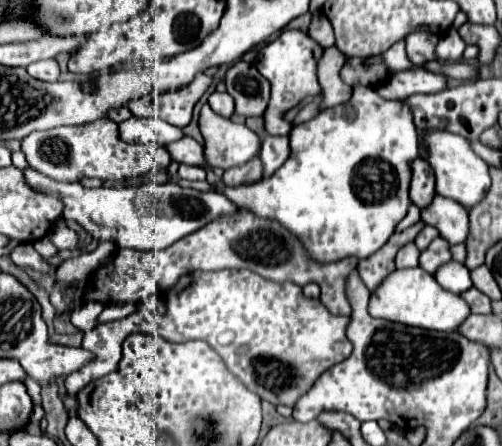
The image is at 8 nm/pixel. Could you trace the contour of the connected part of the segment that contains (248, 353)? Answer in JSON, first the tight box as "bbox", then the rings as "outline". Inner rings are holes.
{"bbox":[64,269,352,407],"outline":[[[222,269],[214,273],[194,271],[188,275],[182,275],[178,281],[180,281],[178,285],[166,291],[164,315],[158,315],[148,309],[140,309],[124,319],[104,323],[94,327],[92,331],[86,331],[82,347],[94,353],[94,361],[82,367],[80,371],[70,373],[64,379],[66,391],[78,393],[90,381],[96,381],[98,377],[104,377],[110,371],[114,371],[120,361],[120,345],[124,337],[136,331],[158,335],[172,343],[186,343],[192,339],[206,341],[224,359],[230,373],[234,373],[252,393],[256,393],[262,401],[268,401],[272,405],[288,405],[288,407],[294,407],[296,401],[304,393],[308,393],[308,389],[326,369],[330,369],[334,363],[344,361],[352,353],[352,343],[346,337],[346,325],[350,323],[350,317],[332,315],[322,305],[320,299],[306,297],[302,293],[302,287],[296,283],[274,283],[274,281],[262,279],[258,273],[250,269]]]}

